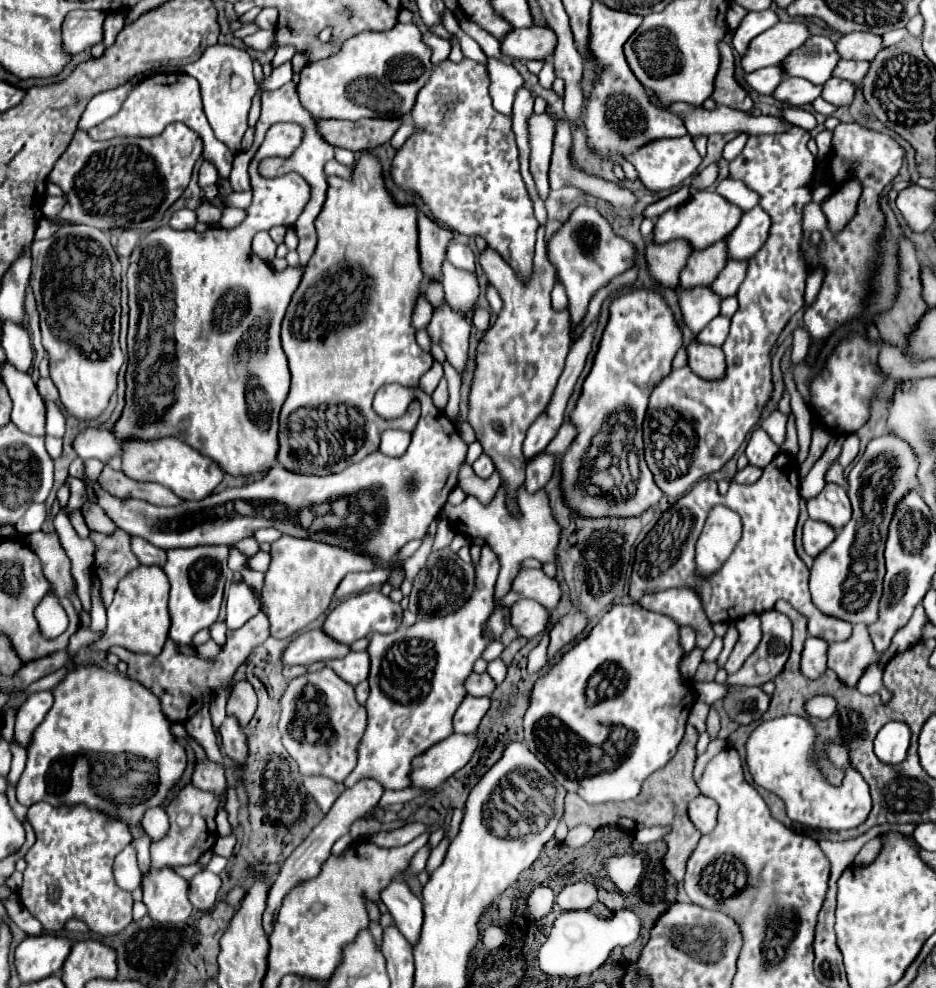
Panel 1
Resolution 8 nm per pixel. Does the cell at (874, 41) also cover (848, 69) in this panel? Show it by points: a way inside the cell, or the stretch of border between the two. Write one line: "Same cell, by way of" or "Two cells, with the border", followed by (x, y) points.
Two cells, with the border (841, 59), (871, 62)

